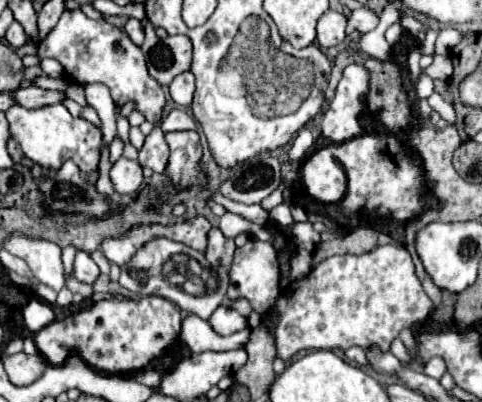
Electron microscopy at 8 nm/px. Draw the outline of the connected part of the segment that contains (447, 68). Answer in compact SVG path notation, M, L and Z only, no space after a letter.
M435 55L434 58L434 62L431 65L429 65L427 68L422 69L418 80L422 77L423 74L431 74L432 79L439 78L442 80L447 80L451 77L453 73L453 63L451 57Z

